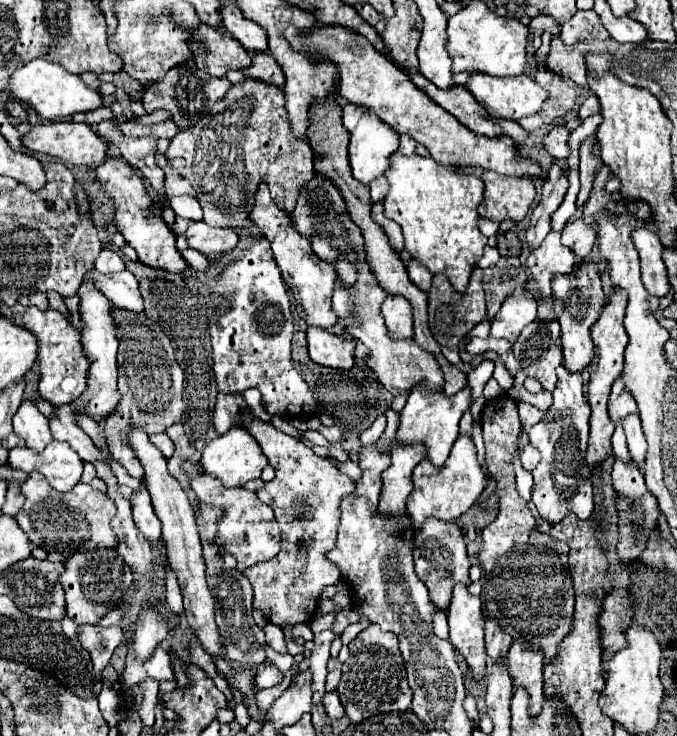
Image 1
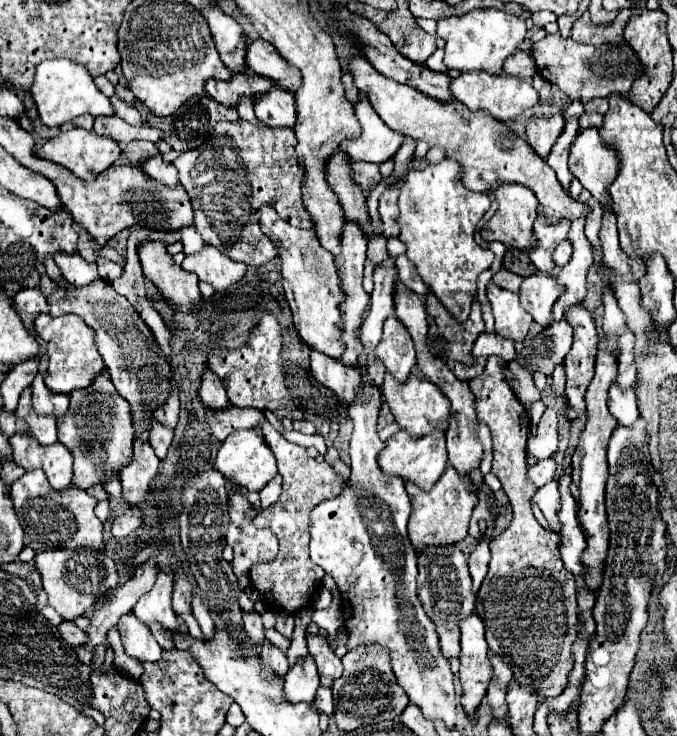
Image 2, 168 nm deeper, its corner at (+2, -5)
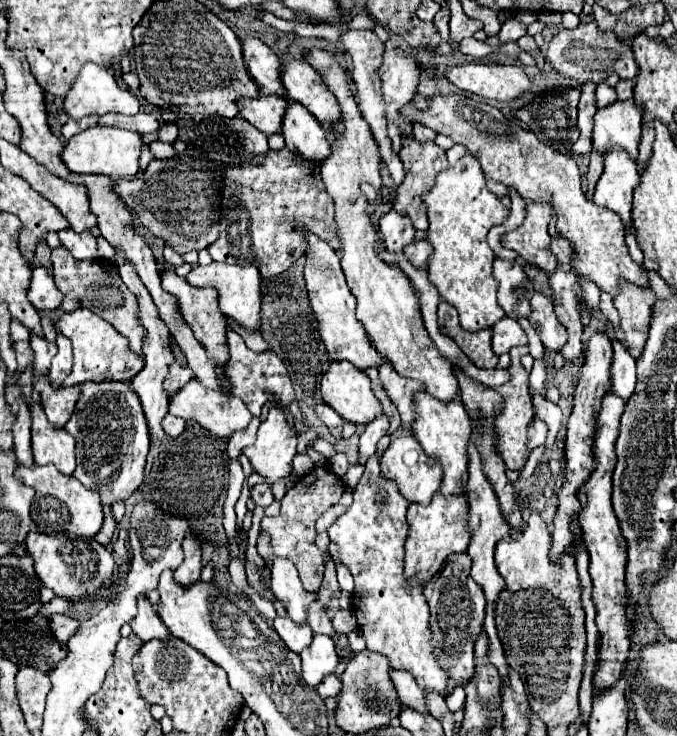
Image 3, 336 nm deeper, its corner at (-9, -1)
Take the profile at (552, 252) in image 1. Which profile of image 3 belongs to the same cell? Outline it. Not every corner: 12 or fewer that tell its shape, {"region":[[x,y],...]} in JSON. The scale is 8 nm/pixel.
{"region":[[534,293],[530,325],[546,349],[566,343],[566,327],[556,315],[556,303]]}

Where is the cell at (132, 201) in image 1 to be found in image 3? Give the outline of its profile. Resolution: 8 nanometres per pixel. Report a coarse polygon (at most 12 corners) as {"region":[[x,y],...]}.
{"region":[[172,269],[162,287],[176,295],[186,323],[222,367],[226,321],[218,291],[194,287]]}

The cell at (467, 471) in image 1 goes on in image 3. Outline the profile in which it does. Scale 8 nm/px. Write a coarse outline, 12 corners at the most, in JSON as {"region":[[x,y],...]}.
{"region":[[466,493],[408,505],[408,579],[424,585],[472,539]]}

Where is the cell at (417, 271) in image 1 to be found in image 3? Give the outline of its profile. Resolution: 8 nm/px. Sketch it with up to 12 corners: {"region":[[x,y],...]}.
{"region":[[416,241],[404,247],[416,269],[428,269],[432,245]]}

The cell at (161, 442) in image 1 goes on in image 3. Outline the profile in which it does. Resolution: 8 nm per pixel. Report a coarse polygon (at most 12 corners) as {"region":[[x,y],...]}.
{"region":[[174,415],[162,419],[168,437],[182,435],[186,421]]}

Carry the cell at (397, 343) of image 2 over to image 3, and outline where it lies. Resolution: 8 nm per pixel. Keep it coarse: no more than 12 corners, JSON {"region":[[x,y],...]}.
{"region":[[390,361],[382,363],[380,381],[400,411],[402,425],[414,419],[412,395],[424,385],[400,377]]}

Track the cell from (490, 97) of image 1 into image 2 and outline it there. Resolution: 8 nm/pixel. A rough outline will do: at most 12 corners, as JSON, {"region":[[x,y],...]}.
{"region":[[461,73],[451,93],[509,121],[539,101],[527,79]]}

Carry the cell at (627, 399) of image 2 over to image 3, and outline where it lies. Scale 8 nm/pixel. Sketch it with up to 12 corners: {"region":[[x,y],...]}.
{"region":[[614,345],[612,389],[630,399],[636,387],[636,361]]}

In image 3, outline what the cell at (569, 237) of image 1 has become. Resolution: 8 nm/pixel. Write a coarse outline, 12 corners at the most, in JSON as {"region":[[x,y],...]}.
{"region":[[564,237],[552,239],[552,253],[558,263],[572,263],[570,241]]}

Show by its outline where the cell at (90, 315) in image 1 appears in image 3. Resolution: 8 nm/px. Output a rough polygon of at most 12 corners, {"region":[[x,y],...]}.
{"region":[[124,381],[80,385],[74,477],[104,505],[142,483],[150,447]]}

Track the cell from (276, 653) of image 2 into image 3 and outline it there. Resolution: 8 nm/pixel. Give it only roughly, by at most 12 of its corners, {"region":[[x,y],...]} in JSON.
{"region":[[276,617],[274,629],[286,647],[302,653],[312,629],[290,617]]}

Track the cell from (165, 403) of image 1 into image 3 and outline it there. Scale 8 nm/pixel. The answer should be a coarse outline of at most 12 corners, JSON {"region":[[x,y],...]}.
{"region":[[52,251],[60,309],[96,311],[144,355],[136,295],[116,265]]}

